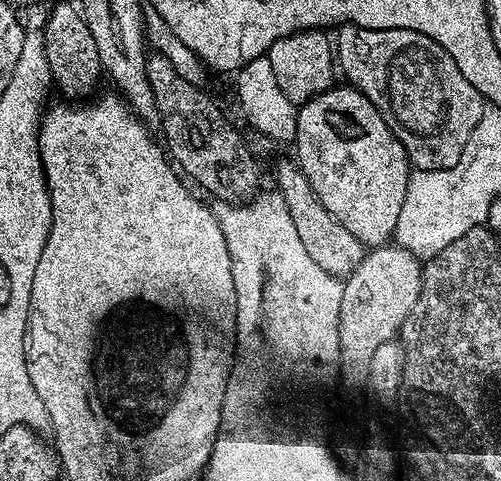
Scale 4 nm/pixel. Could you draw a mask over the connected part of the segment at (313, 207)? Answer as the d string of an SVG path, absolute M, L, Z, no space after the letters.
M296 159L279 161L273 168L273 176L277 179L276 191L281 193L287 210L291 210L291 222L295 222L295 230L299 230L299 238L303 241L307 254L311 254L311 258L315 258L315 262L319 262L319 266L323 266L323 270L327 270L332 276L338 278L350 276L355 266L363 262L367 251L366 245L361 244L359 238L355 238L355 234L347 230L347 226L340 224L325 209L323 202L319 202L307 174L303 174L301 165Z

